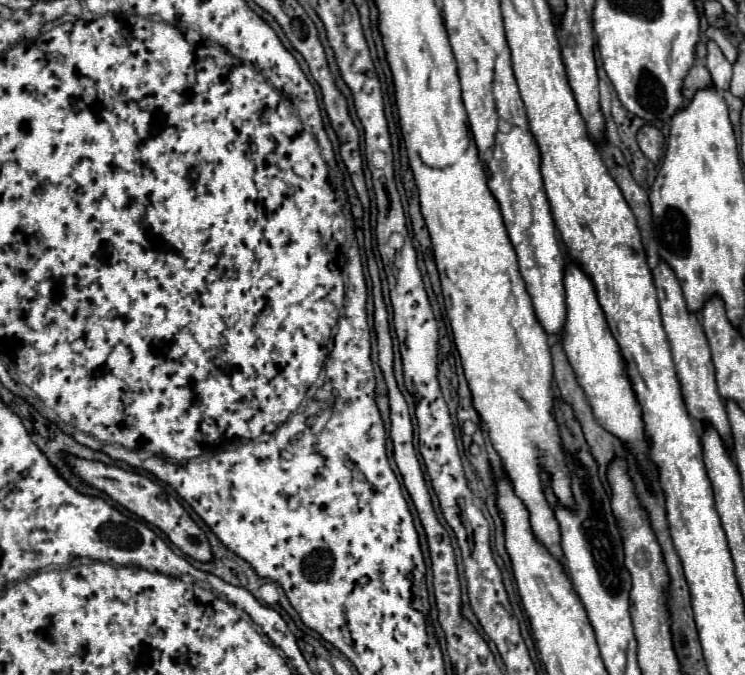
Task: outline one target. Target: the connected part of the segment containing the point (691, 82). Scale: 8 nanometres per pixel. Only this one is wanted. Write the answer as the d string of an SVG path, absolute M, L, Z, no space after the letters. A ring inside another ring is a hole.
M693 65L689 75L685 77L685 85L683 85L683 95L687 101L693 99L693 95L699 91L699 89L707 89L707 87L713 87L713 81L711 81L711 75L707 71L705 65Z

